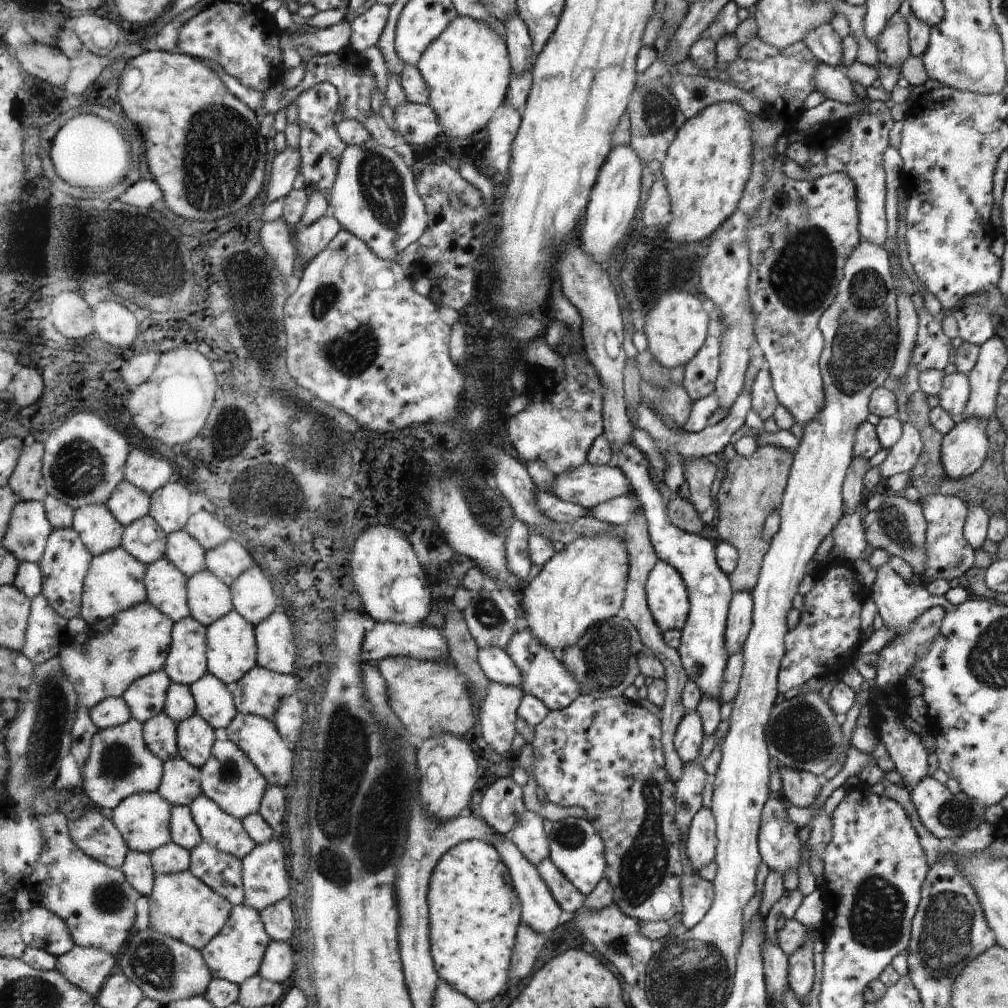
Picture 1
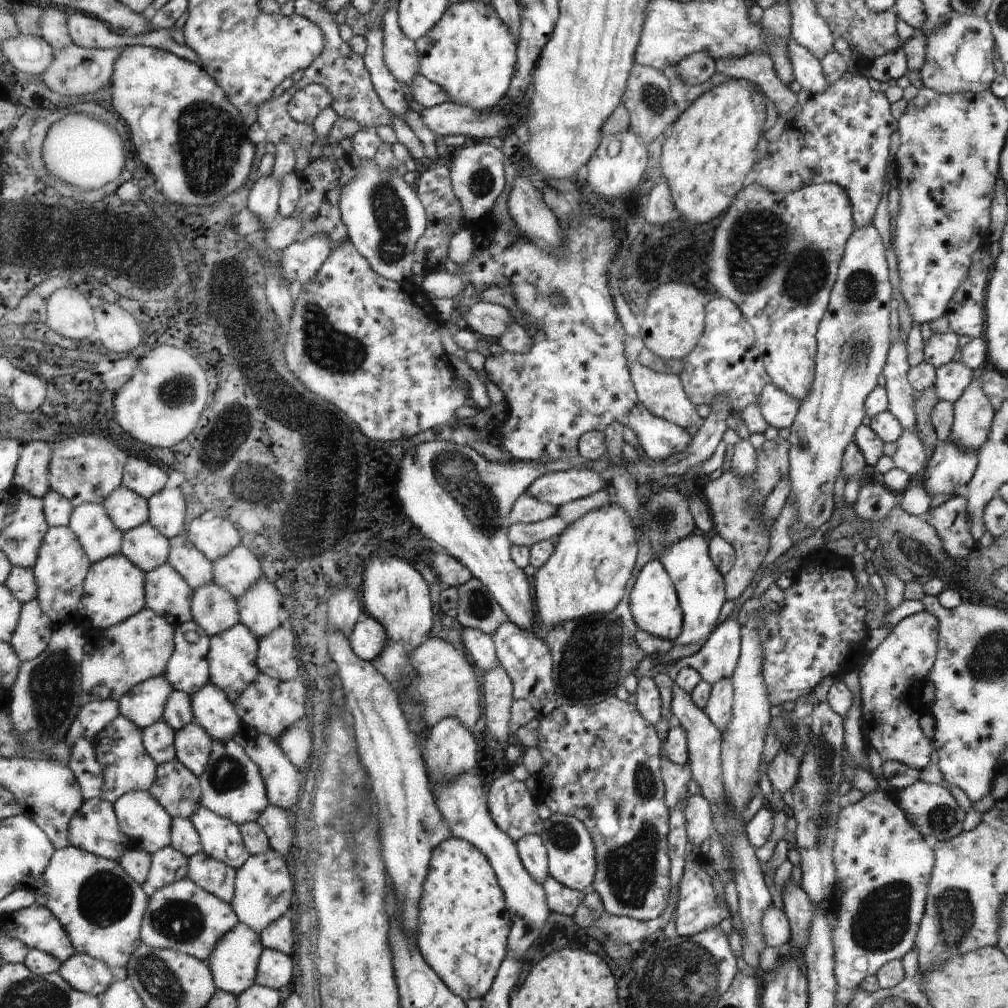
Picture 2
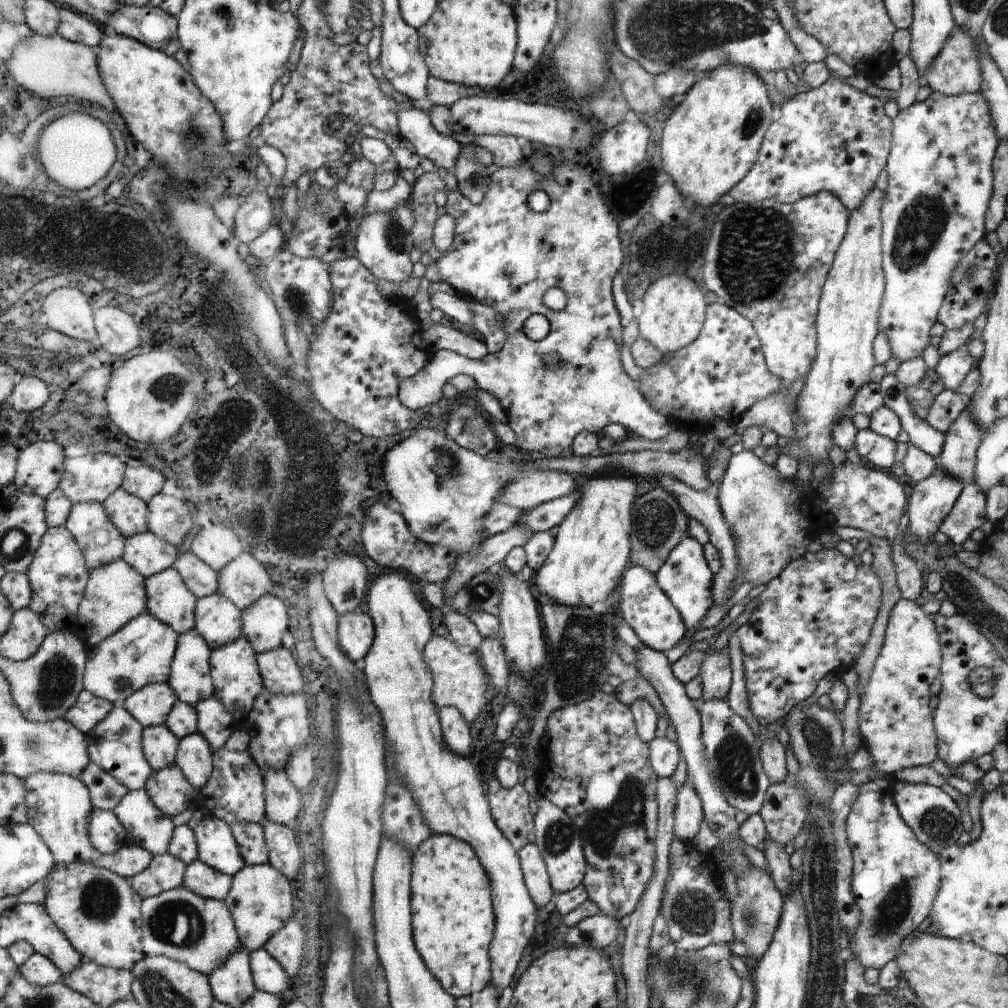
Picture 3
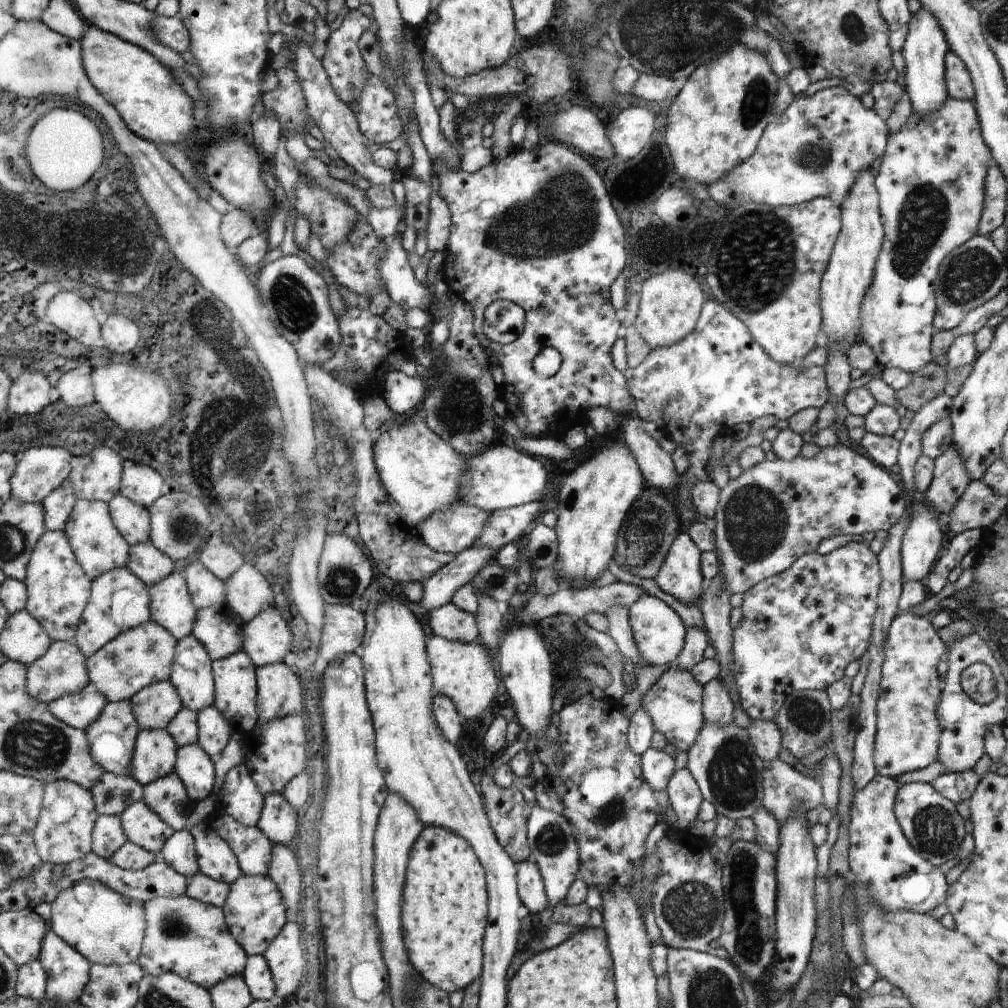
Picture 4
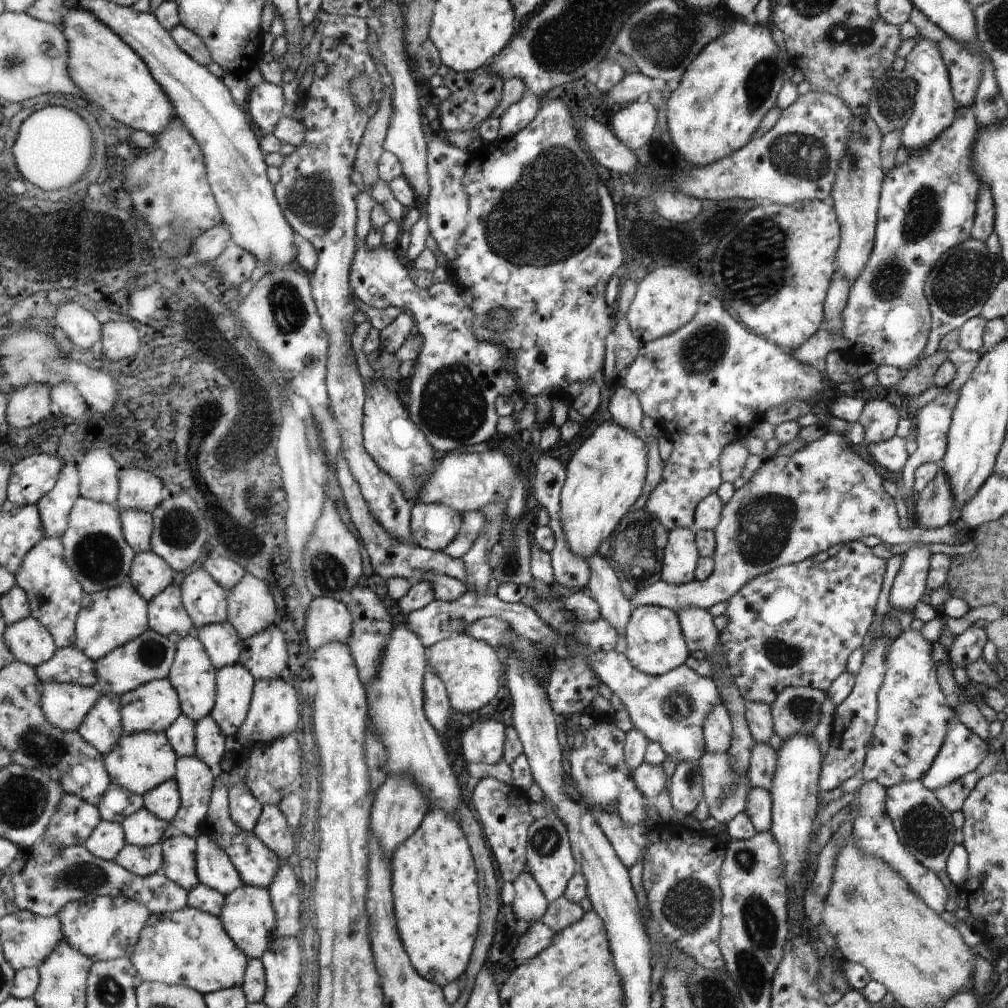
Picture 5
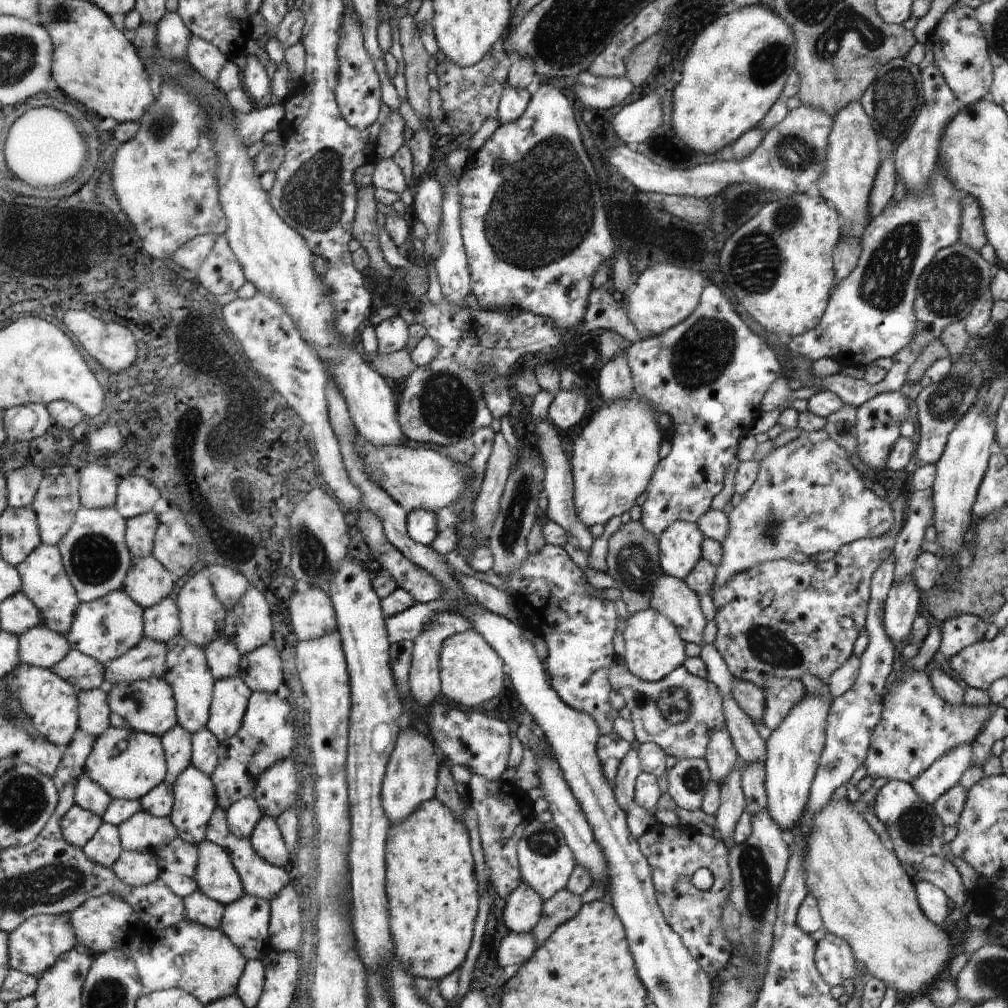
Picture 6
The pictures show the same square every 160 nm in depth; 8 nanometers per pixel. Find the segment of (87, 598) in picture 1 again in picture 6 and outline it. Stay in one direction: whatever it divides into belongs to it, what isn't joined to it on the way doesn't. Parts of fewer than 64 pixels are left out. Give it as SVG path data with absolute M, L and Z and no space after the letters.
M120 589L114 593L108 593L106 597L99 598L98 601L80 603L79 610L75 614L74 624L72 624L70 632L65 634L65 637L72 650L79 650L80 653L103 663L114 661L134 649L143 640L146 632L143 629L143 622L146 620L145 613L144 608L131 595Z

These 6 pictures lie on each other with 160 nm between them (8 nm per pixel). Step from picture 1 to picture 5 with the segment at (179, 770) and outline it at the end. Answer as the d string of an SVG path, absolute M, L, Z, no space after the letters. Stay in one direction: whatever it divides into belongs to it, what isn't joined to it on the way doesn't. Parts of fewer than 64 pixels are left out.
M168 781L143 796L143 807L166 822L174 820L180 810L179 785Z

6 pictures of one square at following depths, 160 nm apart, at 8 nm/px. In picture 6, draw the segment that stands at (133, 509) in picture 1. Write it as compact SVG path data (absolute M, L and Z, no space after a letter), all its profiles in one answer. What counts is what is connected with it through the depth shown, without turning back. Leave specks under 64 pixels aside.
M150 511L126 520L126 541L133 560L150 557L154 552L158 516Z

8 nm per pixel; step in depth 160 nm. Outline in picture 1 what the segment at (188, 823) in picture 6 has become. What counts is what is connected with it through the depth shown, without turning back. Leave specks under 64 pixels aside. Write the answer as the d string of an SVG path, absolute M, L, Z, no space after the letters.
M199 714L179 722L179 753L182 759L199 769L211 758L214 730Z

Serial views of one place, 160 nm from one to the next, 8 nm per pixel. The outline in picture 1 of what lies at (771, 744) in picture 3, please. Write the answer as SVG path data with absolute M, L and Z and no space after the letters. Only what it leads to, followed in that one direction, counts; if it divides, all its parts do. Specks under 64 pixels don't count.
M785 768L780 770L780 778L782 780L780 796L785 798L789 805L798 808L806 808L814 804L824 783L821 776L817 777L807 770Z

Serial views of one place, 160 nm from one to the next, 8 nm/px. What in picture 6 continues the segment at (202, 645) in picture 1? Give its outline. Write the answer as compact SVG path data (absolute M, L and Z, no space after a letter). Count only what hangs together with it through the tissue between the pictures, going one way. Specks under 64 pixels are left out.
M180 633L165 643L168 647L167 670L162 677L170 685L174 695L177 724L194 736L207 726L215 677L208 666L205 649L196 646Z

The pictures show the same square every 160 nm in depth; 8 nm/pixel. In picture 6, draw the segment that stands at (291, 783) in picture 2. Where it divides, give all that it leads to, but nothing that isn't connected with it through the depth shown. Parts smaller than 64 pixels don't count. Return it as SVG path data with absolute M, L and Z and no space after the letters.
M263 817L249 838L252 848L269 863L284 868L288 862L287 843L275 819Z

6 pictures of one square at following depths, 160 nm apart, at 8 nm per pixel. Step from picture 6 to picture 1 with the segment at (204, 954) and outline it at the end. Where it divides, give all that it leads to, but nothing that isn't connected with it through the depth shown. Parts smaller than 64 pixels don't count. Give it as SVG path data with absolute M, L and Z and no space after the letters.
M189 870L183 873L155 875L154 889L148 897L148 904L149 927L154 932L171 936L198 950L206 948L222 932L234 908L227 898L212 890Z

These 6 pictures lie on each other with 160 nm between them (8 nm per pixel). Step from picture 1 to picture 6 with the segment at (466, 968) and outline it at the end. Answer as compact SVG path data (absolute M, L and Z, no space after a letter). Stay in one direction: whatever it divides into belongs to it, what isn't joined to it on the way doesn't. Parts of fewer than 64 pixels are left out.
M437 798L423 802L420 810L404 821L391 823L392 838L388 839L387 901L390 910L391 935L394 939L395 958L413 978L422 977L441 981L460 967L472 942L476 910L478 910L478 884L474 878L474 860L470 838L462 822Z

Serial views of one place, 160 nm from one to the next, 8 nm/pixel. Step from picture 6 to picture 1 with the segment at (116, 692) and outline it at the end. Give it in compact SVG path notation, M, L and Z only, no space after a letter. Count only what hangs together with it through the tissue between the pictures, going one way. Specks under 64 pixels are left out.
M164 669L136 679L121 696L131 710L131 719L143 723L164 712L167 690L171 685Z

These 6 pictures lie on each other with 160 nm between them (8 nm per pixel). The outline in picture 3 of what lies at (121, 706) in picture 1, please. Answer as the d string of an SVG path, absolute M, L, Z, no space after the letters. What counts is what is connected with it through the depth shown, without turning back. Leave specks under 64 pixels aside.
M93 697L89 702L75 702L67 710L64 718L74 724L81 732L88 734L100 721L106 718L114 707L115 705L108 702L108 699Z

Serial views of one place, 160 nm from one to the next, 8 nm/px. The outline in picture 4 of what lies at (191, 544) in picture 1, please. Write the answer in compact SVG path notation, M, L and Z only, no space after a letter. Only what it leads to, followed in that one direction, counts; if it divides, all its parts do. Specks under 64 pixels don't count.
M192 559L188 561L184 578L187 581L192 602L198 609L224 605L227 602L226 583L216 578L216 575L200 561Z

